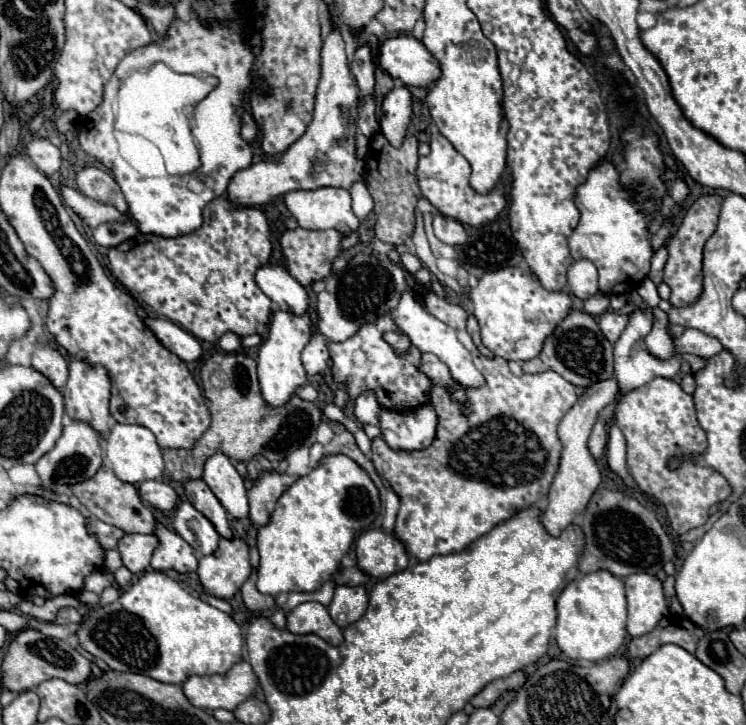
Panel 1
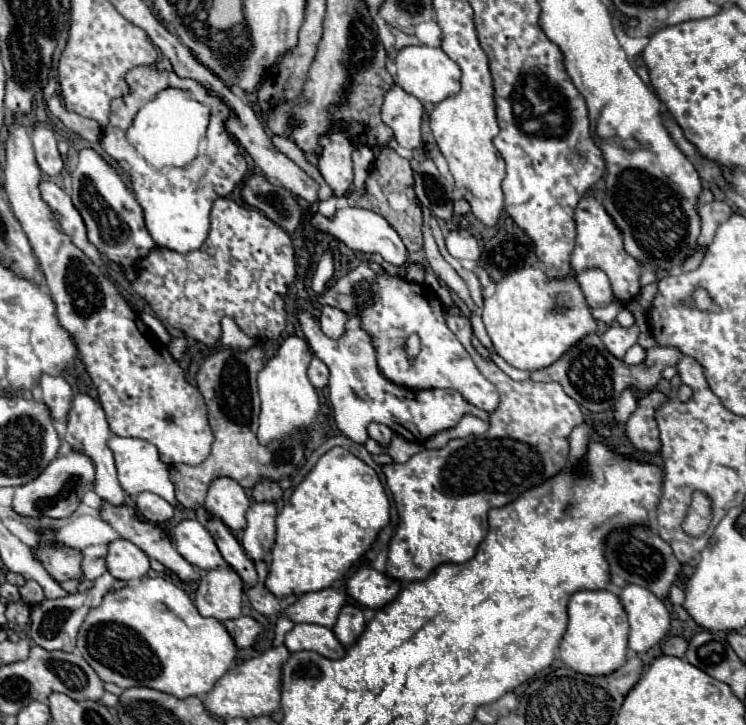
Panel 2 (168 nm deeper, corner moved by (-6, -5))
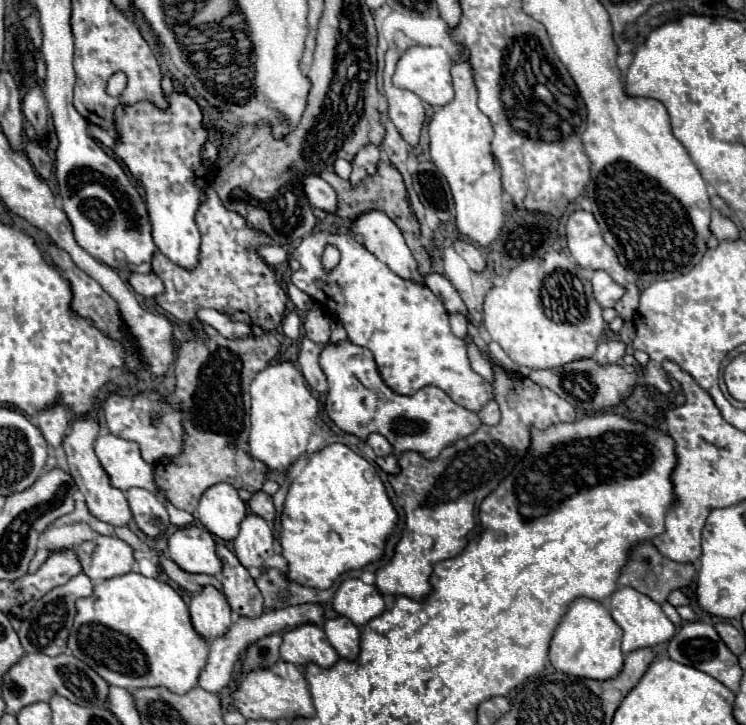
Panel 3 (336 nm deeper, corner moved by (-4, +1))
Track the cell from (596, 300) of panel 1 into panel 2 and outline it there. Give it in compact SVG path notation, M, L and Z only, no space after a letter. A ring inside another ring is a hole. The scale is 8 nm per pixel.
M612 302L610 306L604 306L604 308L596 308L596 310L592 310L592 314L594 314L596 320L602 320L602 322L606 322L606 324L614 324L616 314L620 312L620 308L622 308L620 302Z

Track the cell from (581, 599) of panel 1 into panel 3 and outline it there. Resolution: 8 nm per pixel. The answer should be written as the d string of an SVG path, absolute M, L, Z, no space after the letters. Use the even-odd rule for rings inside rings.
M576 598L550 642L550 662L556 670L578 678L608 680L614 678L624 664L620 650L620 626L612 620L608 608L592 598Z

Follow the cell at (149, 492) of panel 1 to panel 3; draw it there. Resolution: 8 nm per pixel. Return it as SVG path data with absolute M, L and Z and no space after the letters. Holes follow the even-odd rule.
M130 488L128 504L130 504L132 516L138 524L138 528L144 534L156 536L168 528L168 524L170 524L168 512L156 494L152 494L144 488Z

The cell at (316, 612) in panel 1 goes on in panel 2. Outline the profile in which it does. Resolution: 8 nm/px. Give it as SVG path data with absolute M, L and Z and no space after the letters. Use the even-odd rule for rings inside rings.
M296 624L286 634L284 646L288 648L288 652L312 650L324 658L330 658L330 660L340 660L346 654L346 650L336 640L336 636L330 628L314 626L314 624Z

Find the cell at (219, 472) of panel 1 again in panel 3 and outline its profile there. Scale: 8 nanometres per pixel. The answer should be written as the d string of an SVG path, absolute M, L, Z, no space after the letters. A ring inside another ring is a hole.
M220 482L202 494L196 516L214 536L234 540L246 514L248 506L240 500L238 490L228 482Z

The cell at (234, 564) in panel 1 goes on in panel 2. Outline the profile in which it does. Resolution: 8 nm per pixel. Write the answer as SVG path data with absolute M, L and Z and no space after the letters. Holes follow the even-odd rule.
M230 566L210 570L202 576L196 590L196 608L204 618L226 622L242 616L242 582Z

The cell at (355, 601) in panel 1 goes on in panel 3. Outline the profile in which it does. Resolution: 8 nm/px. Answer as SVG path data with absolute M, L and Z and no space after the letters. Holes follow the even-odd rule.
M336 616L332 620L326 620L324 632L326 632L330 644L336 648L336 652L342 658L354 660L358 656L360 628L356 624L352 624L352 620L348 620L346 616Z

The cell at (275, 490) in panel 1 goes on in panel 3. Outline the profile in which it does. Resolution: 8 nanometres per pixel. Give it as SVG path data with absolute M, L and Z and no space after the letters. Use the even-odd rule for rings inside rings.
M246 514L240 524L240 534L234 540L234 554L246 568L260 568L262 562L274 554L274 536L262 516Z

